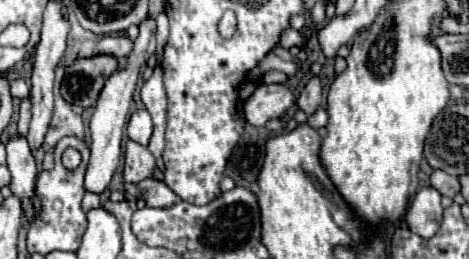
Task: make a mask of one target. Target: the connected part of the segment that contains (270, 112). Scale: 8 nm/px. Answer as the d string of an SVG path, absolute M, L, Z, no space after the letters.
M259 85L243 103L245 121L249 125L261 127L269 119L285 115L293 103L295 97L285 85Z

